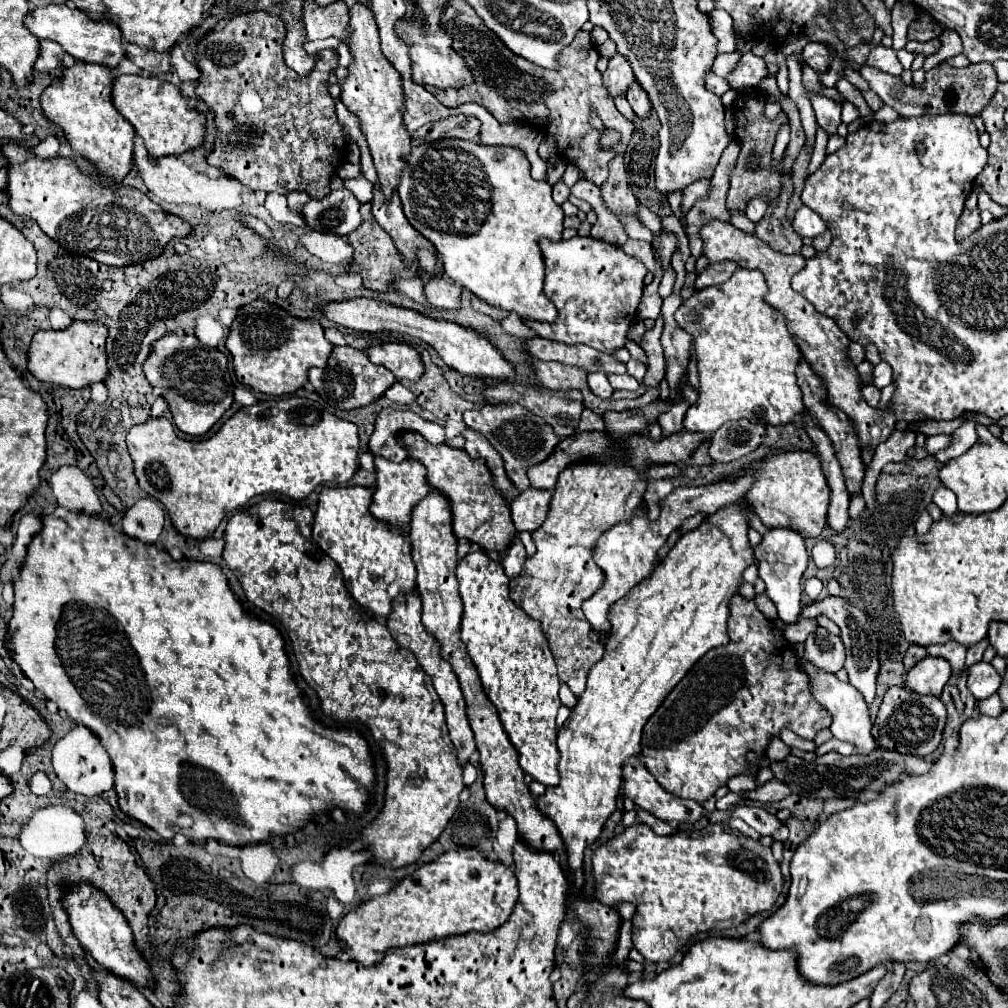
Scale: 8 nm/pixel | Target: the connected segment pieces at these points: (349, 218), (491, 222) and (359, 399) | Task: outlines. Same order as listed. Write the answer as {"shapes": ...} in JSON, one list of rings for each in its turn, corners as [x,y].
{"shapes":[[[[348,189],[332,191],[324,199],[310,199],[302,213],[312,231],[350,235],[362,223],[360,219],[360,201]]],[[[438,139],[424,143],[424,147],[414,147],[406,161],[408,167],[398,185],[404,213],[412,227],[434,243],[446,277],[488,305],[516,313],[522,319],[554,323],[558,311],[542,291],[544,259],[538,247],[540,239],[562,239],[564,213],[552,199],[552,185],[534,181],[528,159],[514,147],[486,147],[462,139]]],[[[334,347],[332,355],[328,359],[328,367],[326,369],[312,367],[308,371],[308,377],[320,397],[328,399],[336,409],[346,409],[346,411],[364,407],[364,405],[376,401],[396,381],[396,377],[392,375],[390,369],[370,363],[368,355],[364,351],[358,351],[352,347]]]]}

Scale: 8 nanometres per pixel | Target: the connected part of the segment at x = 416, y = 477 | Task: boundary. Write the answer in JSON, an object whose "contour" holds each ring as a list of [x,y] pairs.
{"contour":[[[374,457],[376,461],[376,491],[372,497],[372,505],[370,505],[370,513],[386,523],[388,527],[400,529],[402,533],[408,533],[408,525],[410,525],[410,515],[414,511],[414,505],[418,505],[418,501],[422,501],[428,493],[428,481],[426,481],[426,467],[416,461],[416,459],[406,459],[404,463],[392,463],[386,461],[382,457]]]}

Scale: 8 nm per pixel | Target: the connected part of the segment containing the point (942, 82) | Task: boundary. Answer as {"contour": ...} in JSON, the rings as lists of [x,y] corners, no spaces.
{"contour":[[[990,61],[974,63],[964,69],[954,69],[948,65],[934,67],[926,73],[924,87],[906,87],[900,77],[894,77],[890,73],[882,73],[872,67],[860,67],[860,75],[868,81],[870,89],[878,93],[878,97],[894,107],[902,117],[920,117],[920,115],[946,115],[946,113],[962,113],[968,117],[976,117],[986,109],[986,103],[994,97],[994,91],[998,87],[996,69]]]}

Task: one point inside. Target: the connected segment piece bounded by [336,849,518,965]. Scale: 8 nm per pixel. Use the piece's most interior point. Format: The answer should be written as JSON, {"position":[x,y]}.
{"position":[461,891]}

